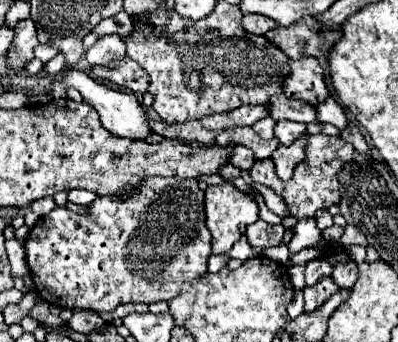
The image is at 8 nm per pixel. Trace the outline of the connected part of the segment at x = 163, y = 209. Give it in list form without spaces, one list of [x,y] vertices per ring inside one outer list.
[[[146,178],[146,182],[142,182],[142,192],[138,194],[138,198],[130,198],[130,202],[118,202],[116,198],[98,196],[88,208],[90,208],[90,214],[86,214],[86,216],[74,214],[66,208],[56,208],[48,216],[42,216],[36,222],[36,226],[30,230],[28,238],[24,240],[26,264],[30,268],[34,288],[48,304],[54,304],[58,308],[70,308],[70,310],[74,310],[74,308],[82,310],[84,308],[84,310],[94,310],[94,312],[114,312],[120,304],[126,304],[126,302],[152,304],[152,302],[160,302],[160,300],[170,300],[170,298],[180,294],[180,288],[186,280],[200,278],[200,276],[206,274],[208,256],[210,256],[210,230],[206,228],[204,192],[200,190],[198,180],[184,180],[182,182],[180,178]]]

